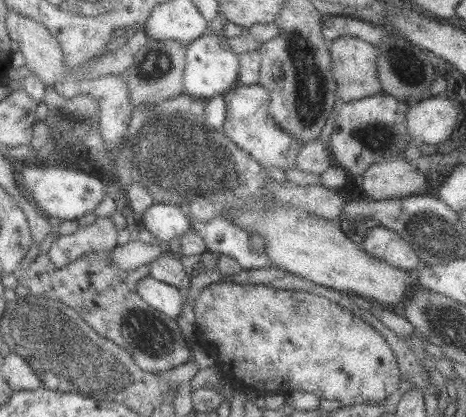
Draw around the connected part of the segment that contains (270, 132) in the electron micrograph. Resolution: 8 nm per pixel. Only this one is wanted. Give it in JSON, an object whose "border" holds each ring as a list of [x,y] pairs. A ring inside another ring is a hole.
{"border":[[[262,85],[234,86],[223,95],[226,103],[226,116],[221,131],[238,148],[243,149],[261,167],[276,167],[284,172],[295,171],[295,158],[302,143],[275,124],[267,113],[270,95]]]}

